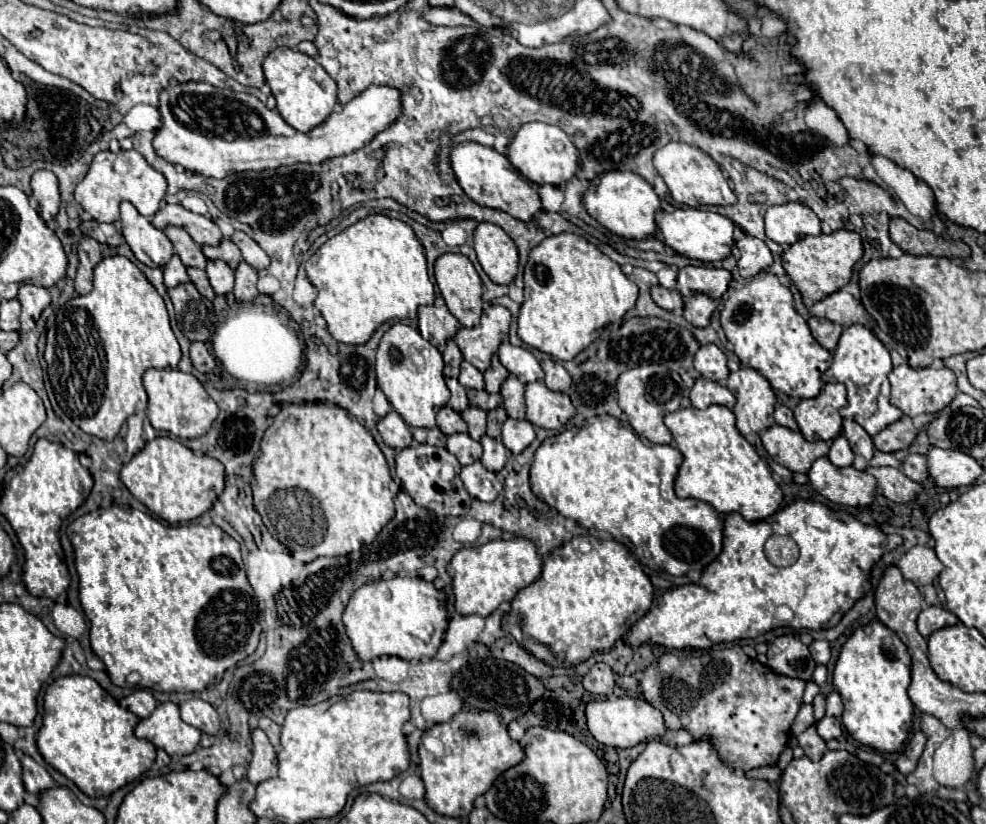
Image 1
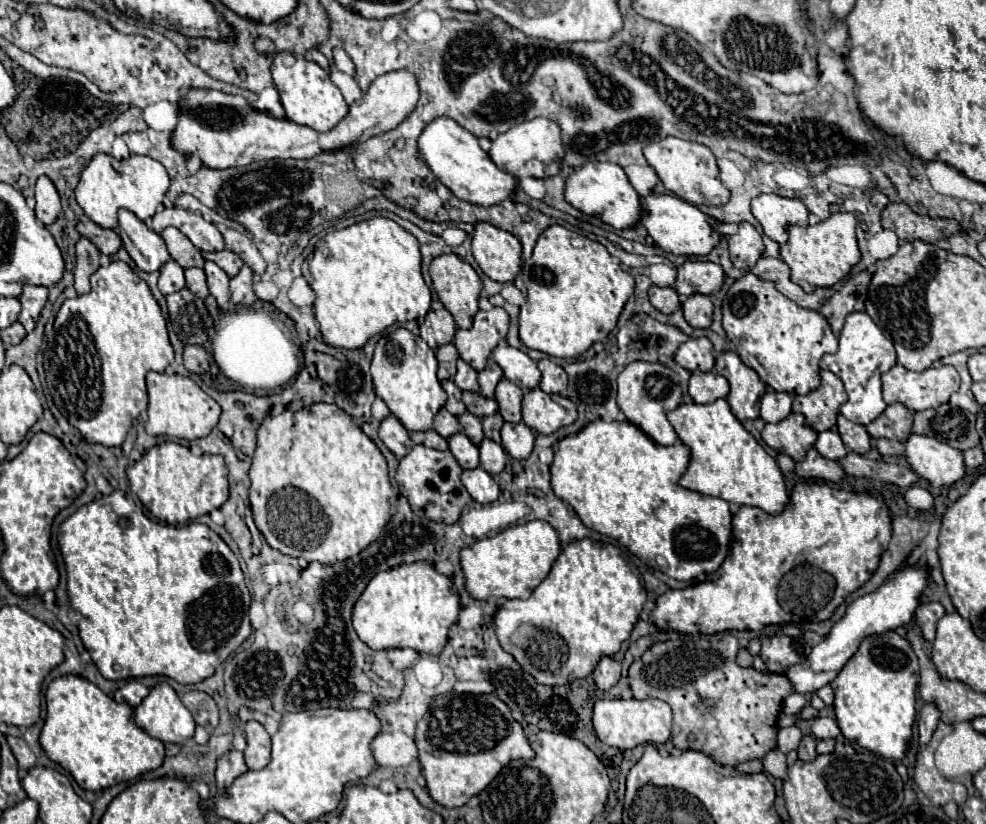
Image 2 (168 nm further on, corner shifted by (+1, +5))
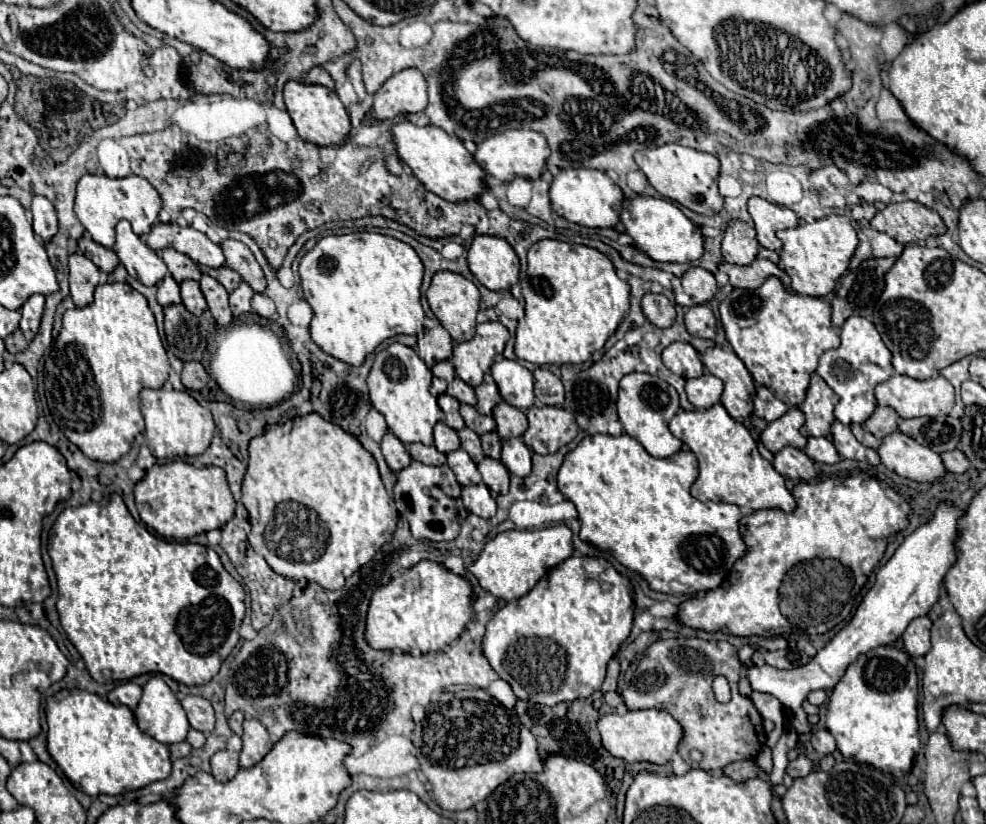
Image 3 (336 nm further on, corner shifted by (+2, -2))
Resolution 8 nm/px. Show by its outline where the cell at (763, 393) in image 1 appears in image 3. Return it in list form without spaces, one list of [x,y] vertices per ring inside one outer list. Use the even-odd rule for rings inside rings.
[[[719,345],[709,347],[701,357],[705,369],[719,377],[725,385],[721,403],[727,413],[737,421],[745,421],[753,413],[755,397],[755,383],[745,363],[733,351],[725,351]]]

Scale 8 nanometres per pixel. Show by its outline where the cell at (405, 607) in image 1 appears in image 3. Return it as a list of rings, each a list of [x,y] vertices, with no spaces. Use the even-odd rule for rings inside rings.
[[[419,561],[405,575],[373,593],[365,637],[373,649],[401,651],[439,651],[457,639],[473,617],[473,591],[465,577],[451,573],[435,561]]]

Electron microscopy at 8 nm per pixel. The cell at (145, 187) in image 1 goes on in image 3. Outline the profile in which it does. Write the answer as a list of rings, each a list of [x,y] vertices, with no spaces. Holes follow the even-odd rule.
[[[83,175],[77,183],[77,197],[75,197],[75,213],[81,225],[91,233],[93,241],[103,247],[113,247],[115,225],[121,219],[127,219],[133,227],[135,235],[145,235],[157,223],[161,211],[161,197],[157,189],[143,177],[129,175],[123,179],[109,179],[105,175]]]

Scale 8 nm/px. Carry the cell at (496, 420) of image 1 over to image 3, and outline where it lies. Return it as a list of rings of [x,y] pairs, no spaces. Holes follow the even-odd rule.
[[[495,431],[485,433],[485,435],[481,437],[481,445],[483,445],[483,453],[485,453],[485,457],[499,459],[499,455],[501,455],[501,439],[497,437]]]

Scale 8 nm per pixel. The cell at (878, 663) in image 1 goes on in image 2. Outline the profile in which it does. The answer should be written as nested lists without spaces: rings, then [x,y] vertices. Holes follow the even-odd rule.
[[[898,632],[868,636],[862,640],[858,652],[832,682],[836,696],[834,714],[844,738],[884,758],[902,760],[916,720],[918,678],[918,658],[910,642]],[[872,656],[878,656],[878,662]]]

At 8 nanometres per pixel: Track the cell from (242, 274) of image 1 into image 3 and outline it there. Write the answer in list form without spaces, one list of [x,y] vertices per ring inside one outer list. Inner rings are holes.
[[[243,281],[231,295],[229,295],[229,303],[231,303],[231,311],[233,317],[245,315],[251,311],[251,297],[253,297],[253,289]]]

